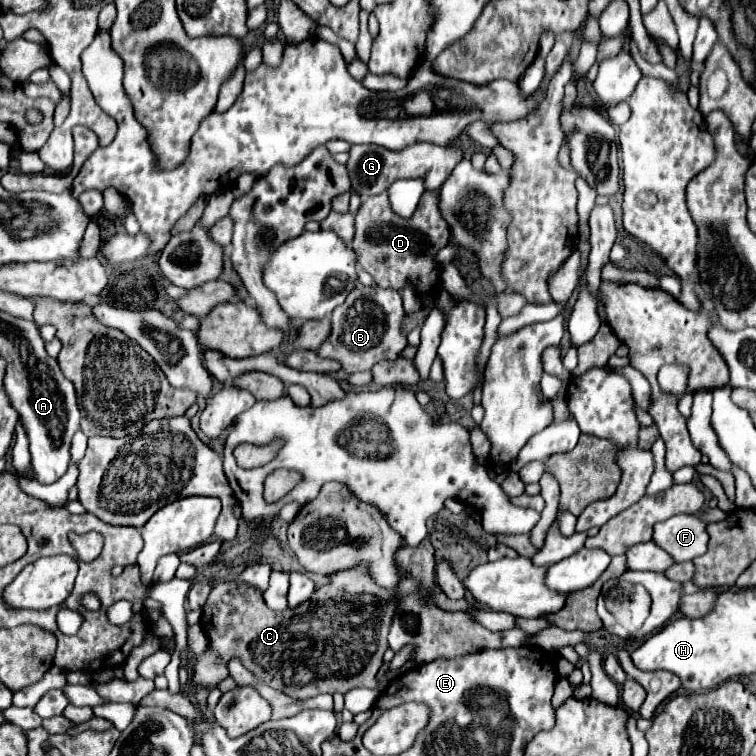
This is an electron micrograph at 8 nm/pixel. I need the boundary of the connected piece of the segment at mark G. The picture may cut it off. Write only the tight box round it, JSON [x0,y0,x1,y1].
[347,142,463,196]

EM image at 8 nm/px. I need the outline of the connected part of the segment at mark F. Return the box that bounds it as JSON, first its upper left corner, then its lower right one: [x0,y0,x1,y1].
[653,514,707,562]

